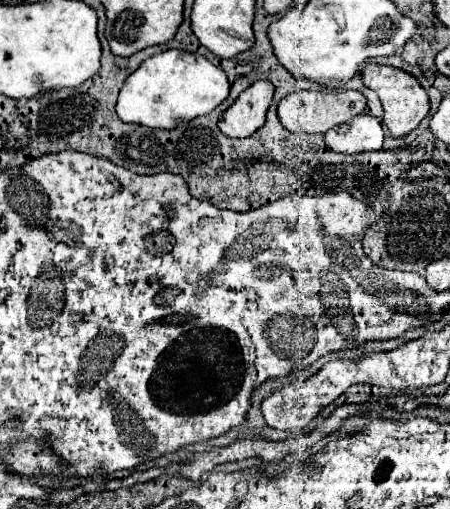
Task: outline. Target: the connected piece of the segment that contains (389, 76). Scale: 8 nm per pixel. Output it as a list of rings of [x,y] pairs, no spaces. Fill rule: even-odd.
[[[366,65],[364,71],[362,71],[362,79],[364,79],[364,85],[370,87],[382,101],[382,107],[384,107],[384,125],[390,129],[390,133],[394,137],[406,137],[410,131],[414,131],[420,121],[428,115],[430,111],[430,101],[428,101],[428,95],[426,91],[422,89],[422,85],[418,83],[418,79],[402,69],[396,69],[396,67],[382,67],[382,65]]]

